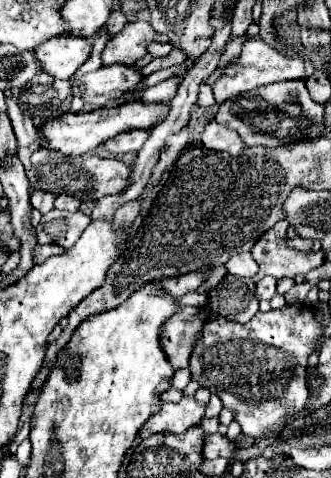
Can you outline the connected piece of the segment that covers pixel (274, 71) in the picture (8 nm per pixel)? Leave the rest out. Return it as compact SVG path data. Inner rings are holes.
M247 39L241 53L239 53L239 61L235 61L235 65L229 65L227 69L223 69L223 77L219 77L219 81L215 81L215 85L211 85L217 103L223 103L243 91L251 91L263 83L271 83L271 81L279 81L279 79L307 79L305 77L305 61L303 59L293 59L293 57L283 57L279 55L275 49L271 49L263 39Z

